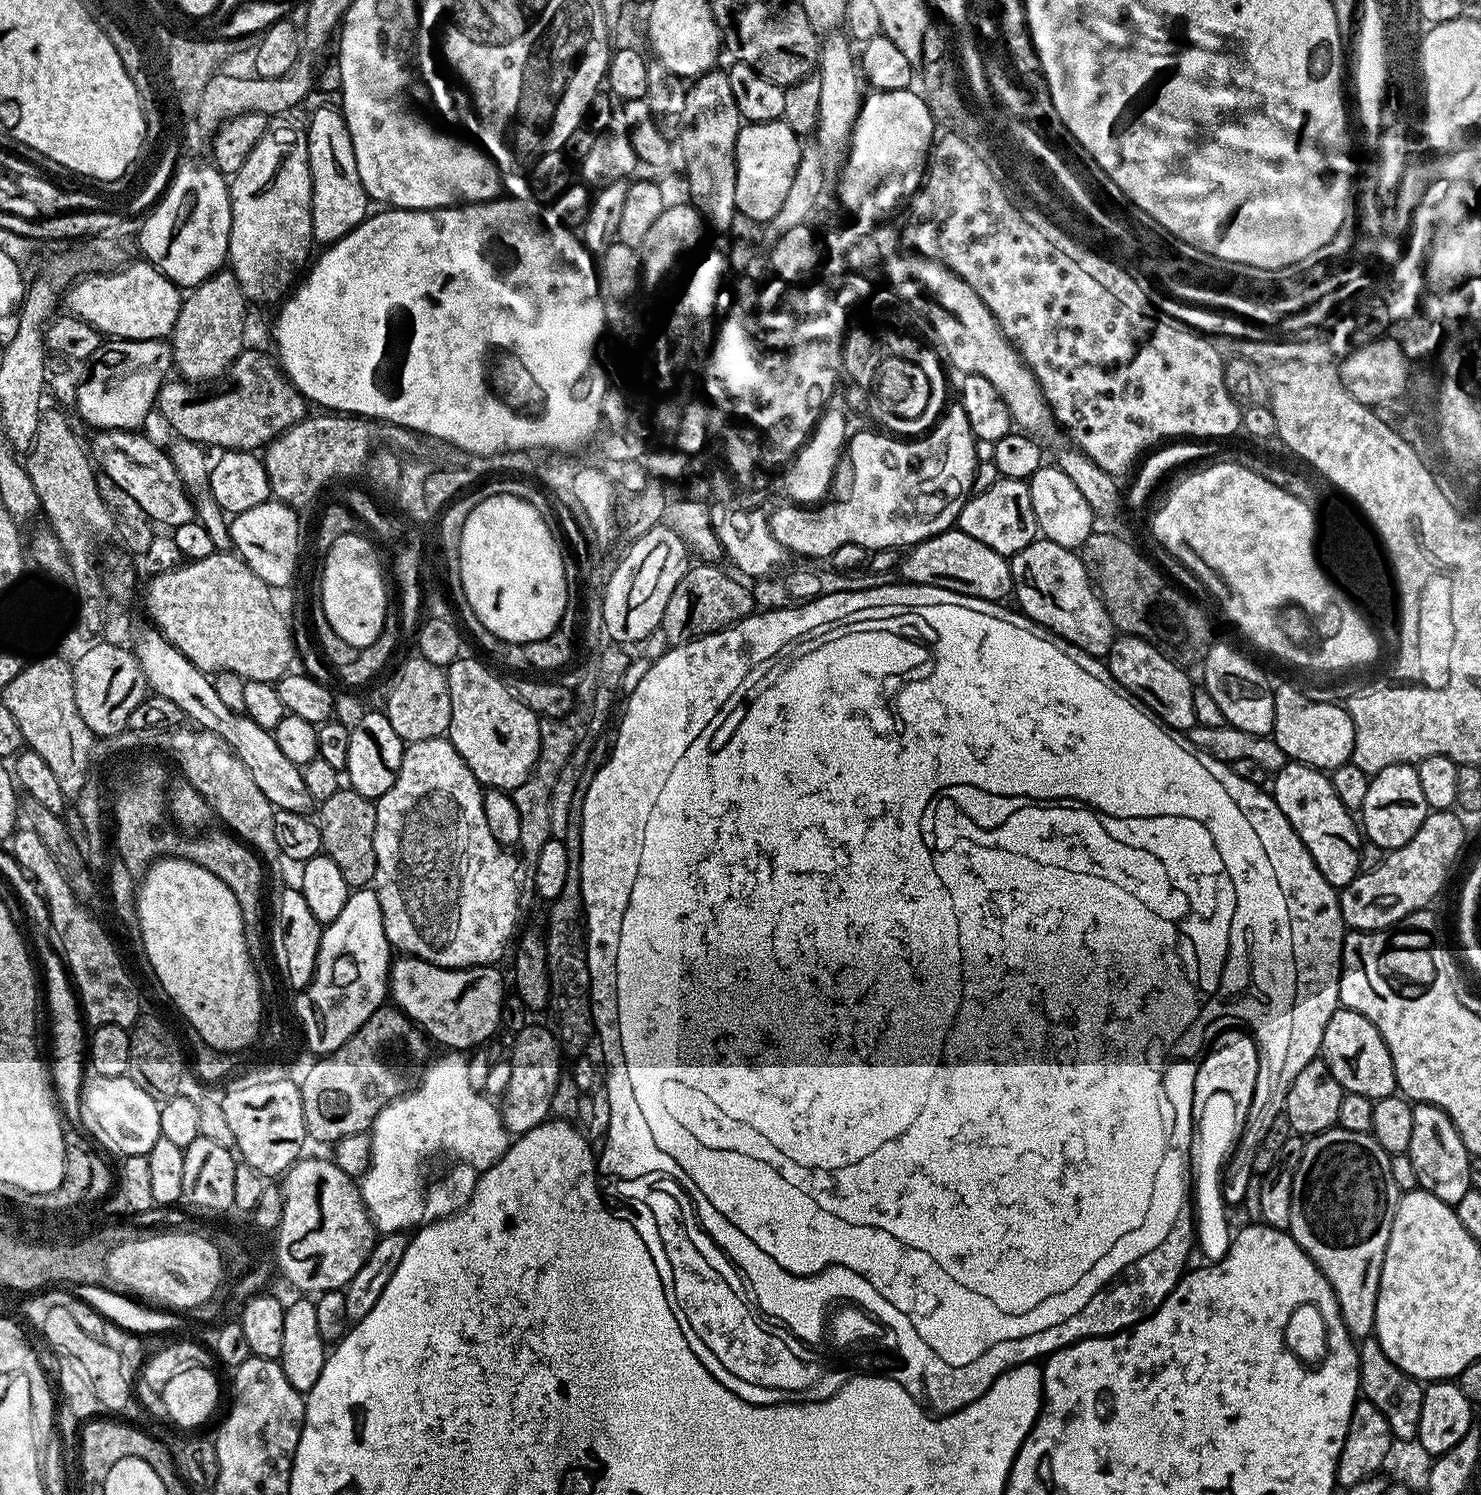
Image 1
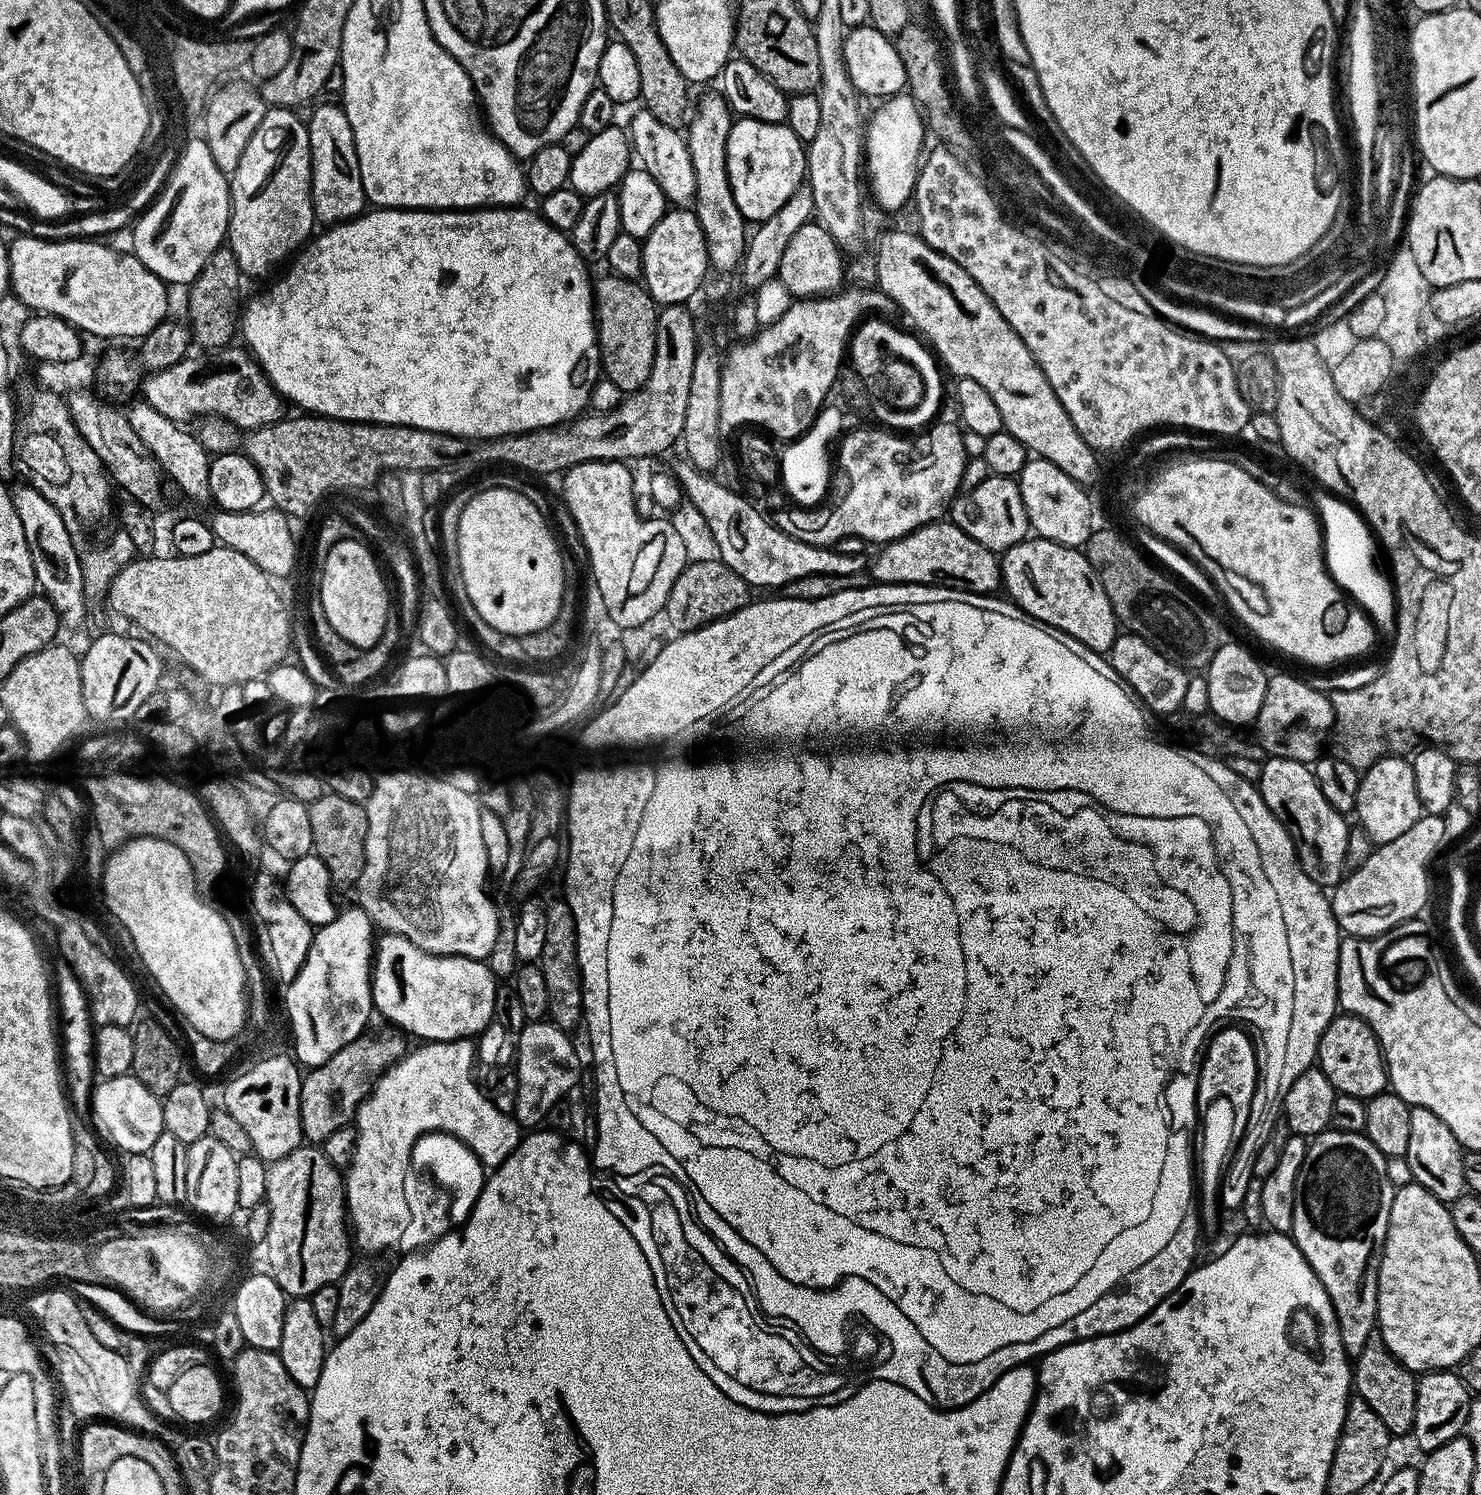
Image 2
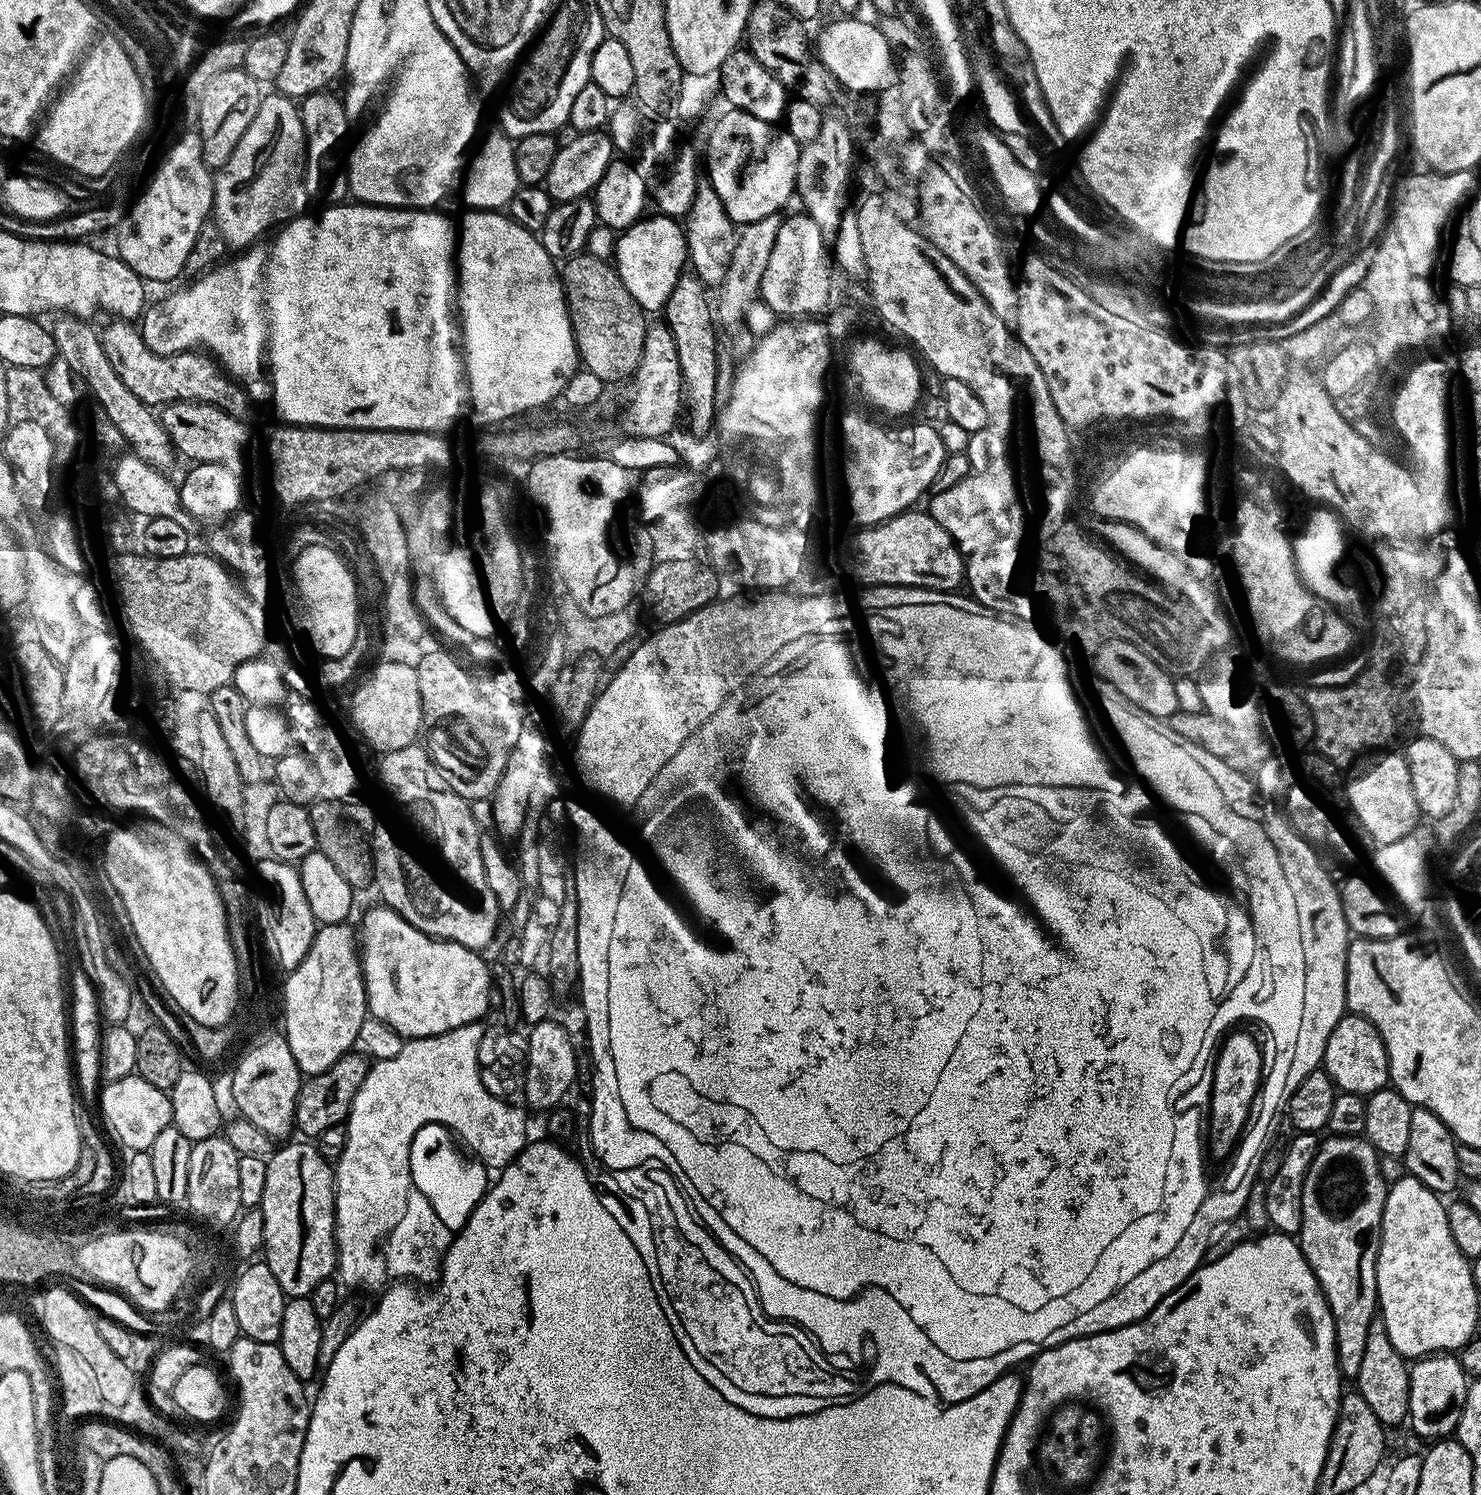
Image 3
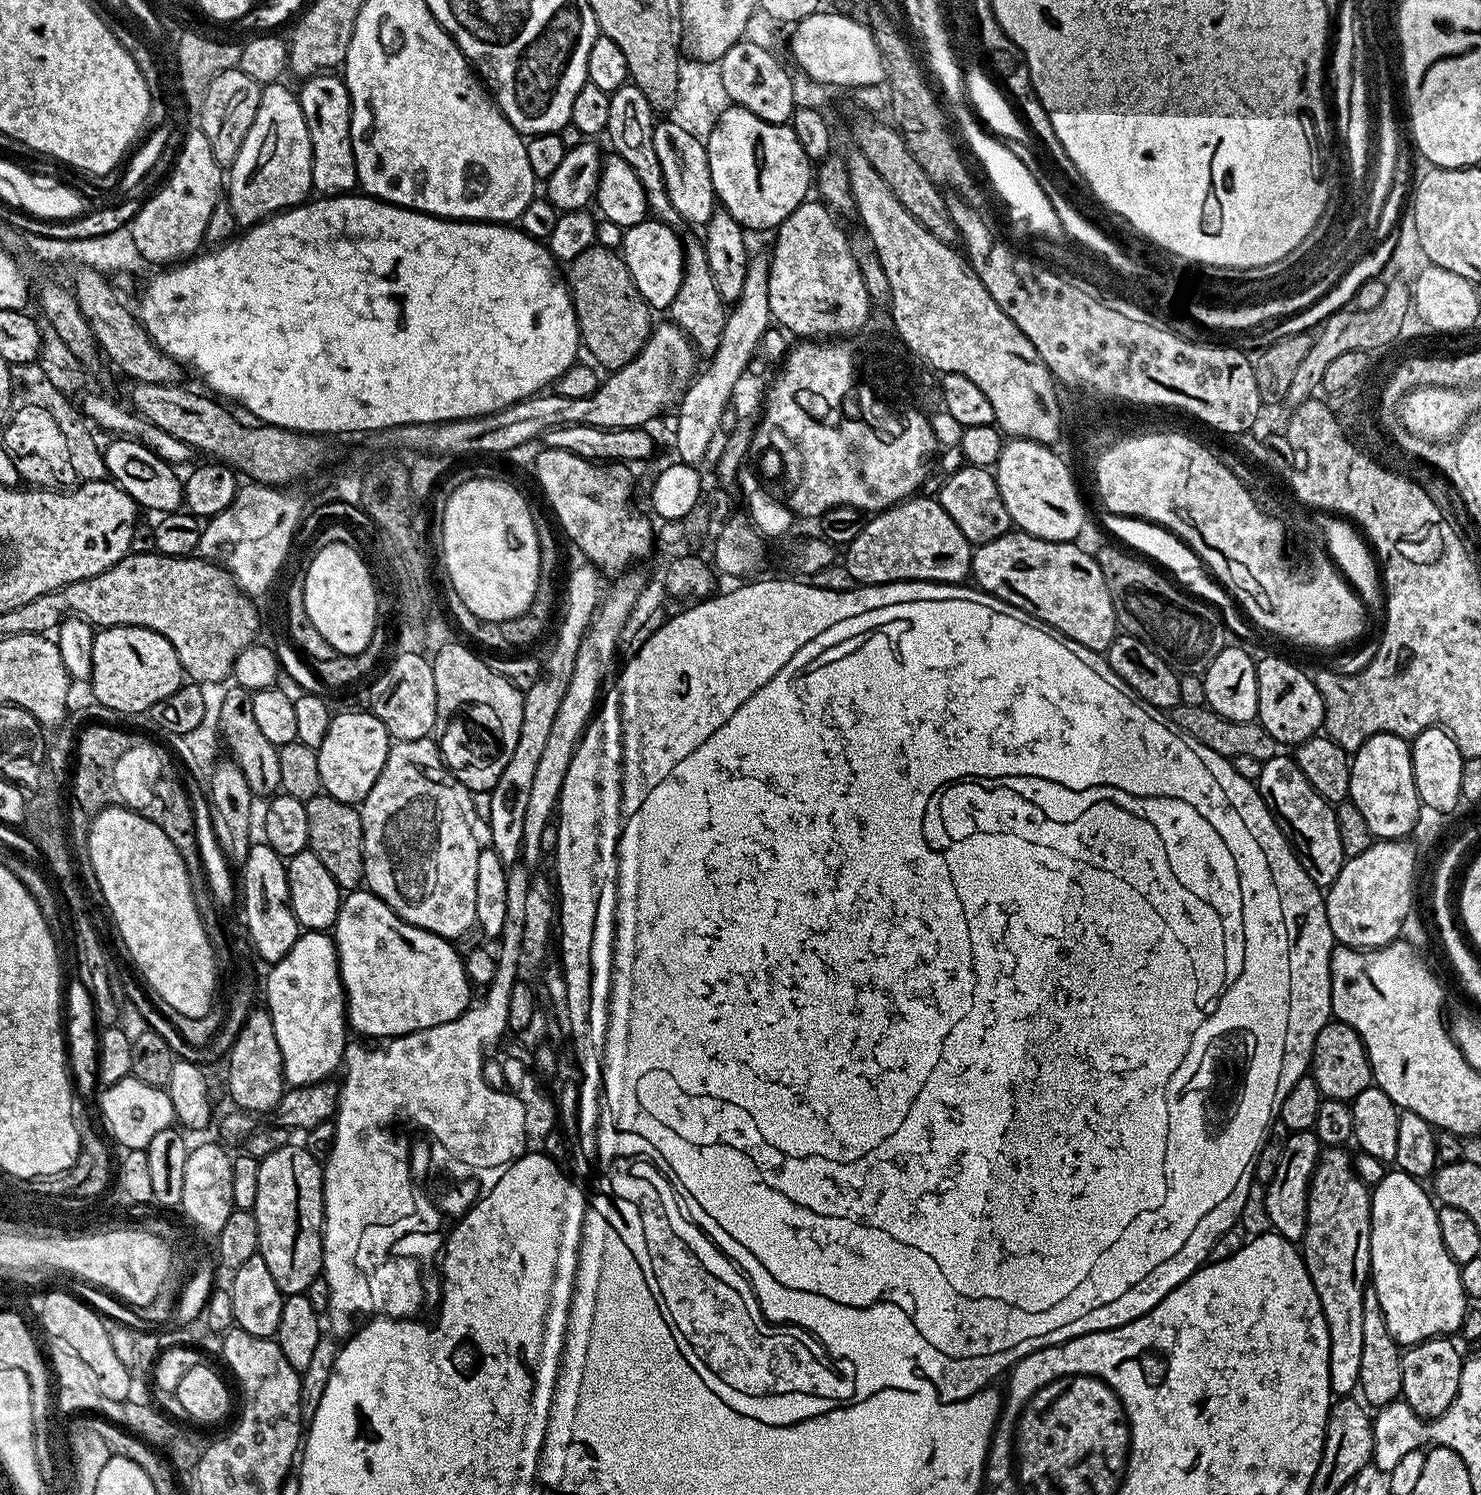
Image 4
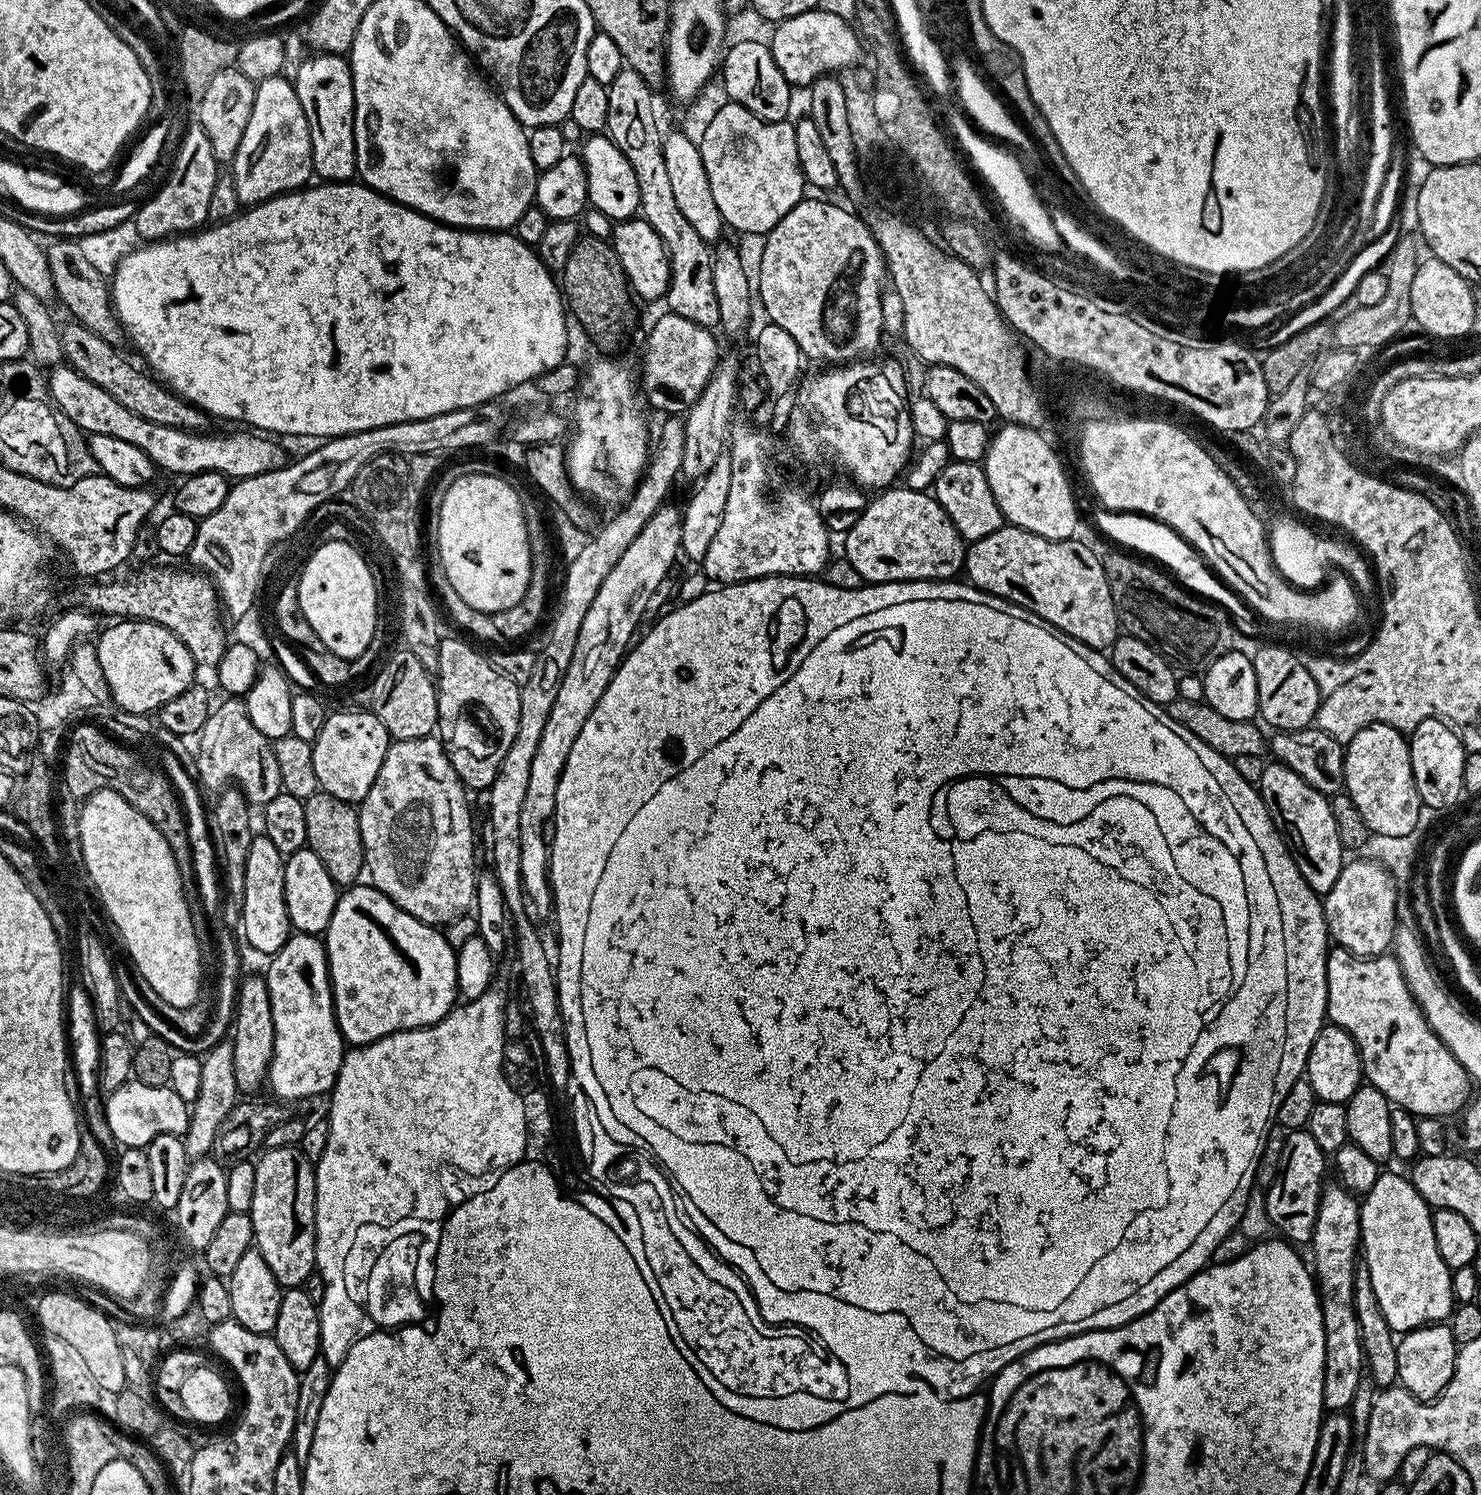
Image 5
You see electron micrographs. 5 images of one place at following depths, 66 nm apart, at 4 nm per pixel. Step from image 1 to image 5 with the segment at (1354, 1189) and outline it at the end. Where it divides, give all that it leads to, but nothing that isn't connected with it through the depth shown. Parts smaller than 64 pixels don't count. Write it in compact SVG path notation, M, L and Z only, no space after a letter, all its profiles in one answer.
M1329 1183L1320 1193L1318 1218L1314 1222L1314 1234L1310 1245L1310 1251L1313 1252L1311 1263L1314 1265L1314 1279L1320 1293L1322 1326L1326 1334L1322 1398L1328 1412L1344 1412L1351 1409L1354 1394L1366 1376L1366 1357L1354 1310L1354 1274L1358 1257L1362 1252L1360 1205L1361 1201L1340 1187L1339 1183Z

